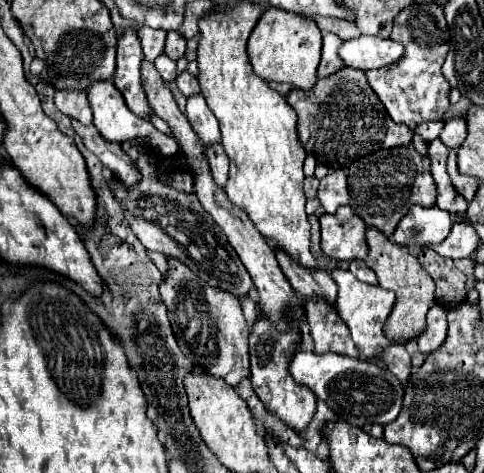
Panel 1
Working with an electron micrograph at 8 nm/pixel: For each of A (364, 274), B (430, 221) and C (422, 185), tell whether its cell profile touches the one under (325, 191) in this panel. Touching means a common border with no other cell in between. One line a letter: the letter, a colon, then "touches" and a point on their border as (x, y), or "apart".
A: apart
B: apart
C: touches (347, 187)

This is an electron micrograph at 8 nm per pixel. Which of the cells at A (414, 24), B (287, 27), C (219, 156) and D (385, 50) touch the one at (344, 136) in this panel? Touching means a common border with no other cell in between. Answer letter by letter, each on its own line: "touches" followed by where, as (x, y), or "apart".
A: touches (384, 105)
B: touches (308, 89)
C: apart
D: touches (354, 68)

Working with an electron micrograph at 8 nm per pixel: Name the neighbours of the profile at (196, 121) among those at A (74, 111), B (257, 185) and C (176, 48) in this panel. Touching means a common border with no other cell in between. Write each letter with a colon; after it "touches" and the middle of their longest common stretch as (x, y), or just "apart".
A: apart
B: touches (214, 116)
C: apart

